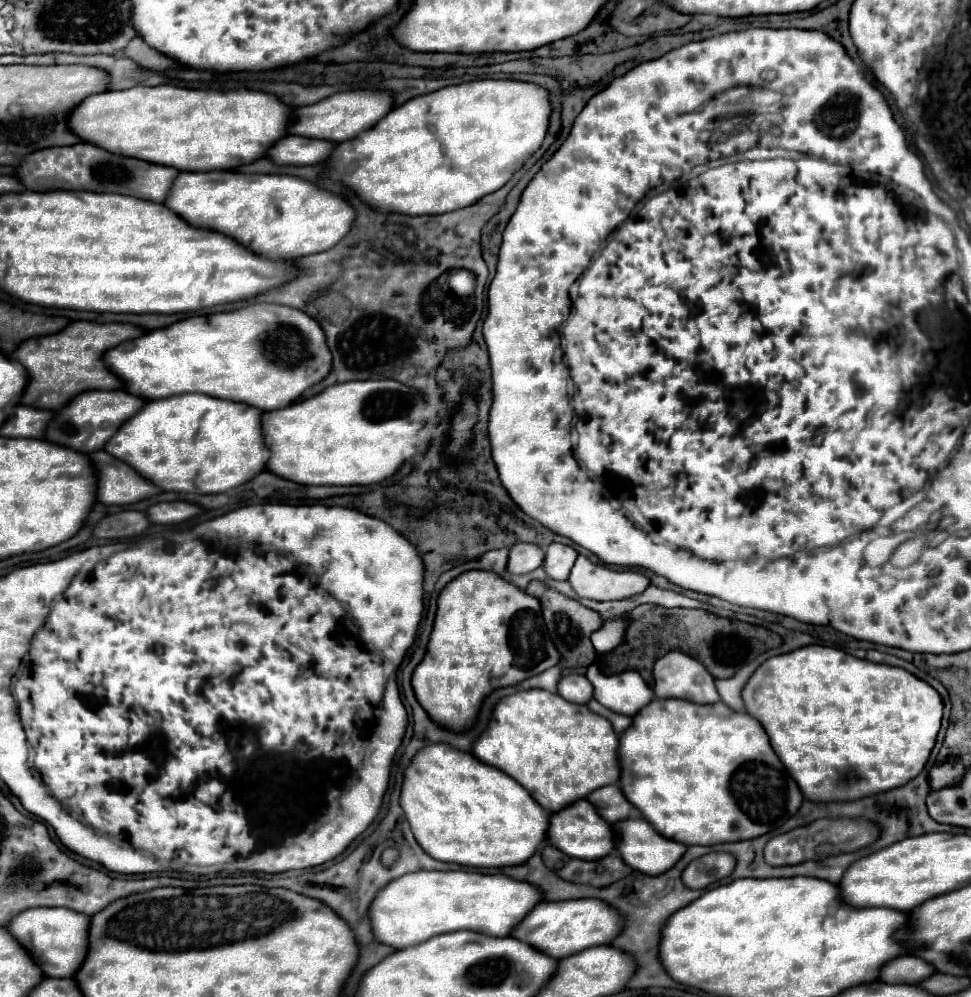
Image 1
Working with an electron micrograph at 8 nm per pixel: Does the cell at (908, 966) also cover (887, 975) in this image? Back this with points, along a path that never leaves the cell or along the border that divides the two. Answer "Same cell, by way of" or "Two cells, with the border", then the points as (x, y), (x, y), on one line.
Same cell, by way of (898, 966)

